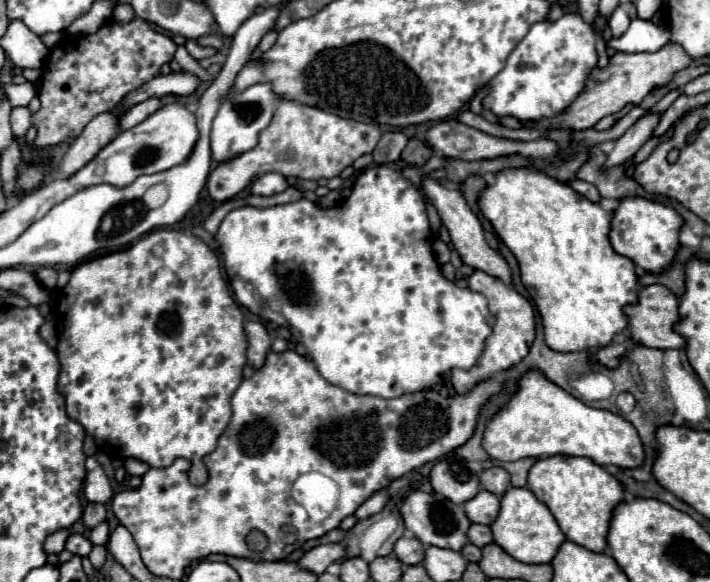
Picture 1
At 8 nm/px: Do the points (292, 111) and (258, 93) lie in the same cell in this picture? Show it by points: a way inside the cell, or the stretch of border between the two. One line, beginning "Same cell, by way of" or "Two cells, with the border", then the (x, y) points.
Two cells, with the border (219, 163), (233, 159), (235, 156), (252, 150), (257, 146), (260, 133), (271, 123), (280, 97)

